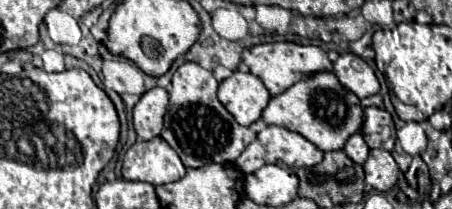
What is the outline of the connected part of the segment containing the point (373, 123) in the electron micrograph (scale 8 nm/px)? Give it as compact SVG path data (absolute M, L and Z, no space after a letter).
M376 106L364 108L361 134L368 148L392 150L396 142L396 126L394 126L390 112L386 112L384 108L376 108Z

